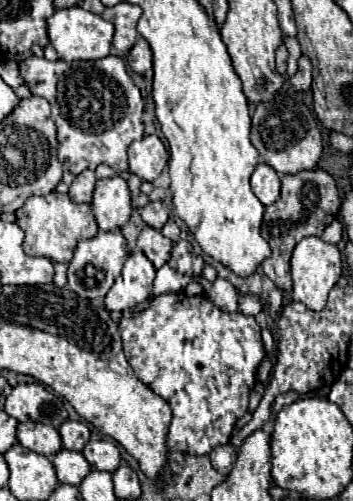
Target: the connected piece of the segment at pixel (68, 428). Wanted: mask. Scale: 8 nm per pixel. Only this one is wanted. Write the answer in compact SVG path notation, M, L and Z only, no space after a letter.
M66 420L66 422L60 426L60 436L62 436L64 448L80 452L80 450L84 448L84 444L90 440L90 428L88 428L84 422Z

